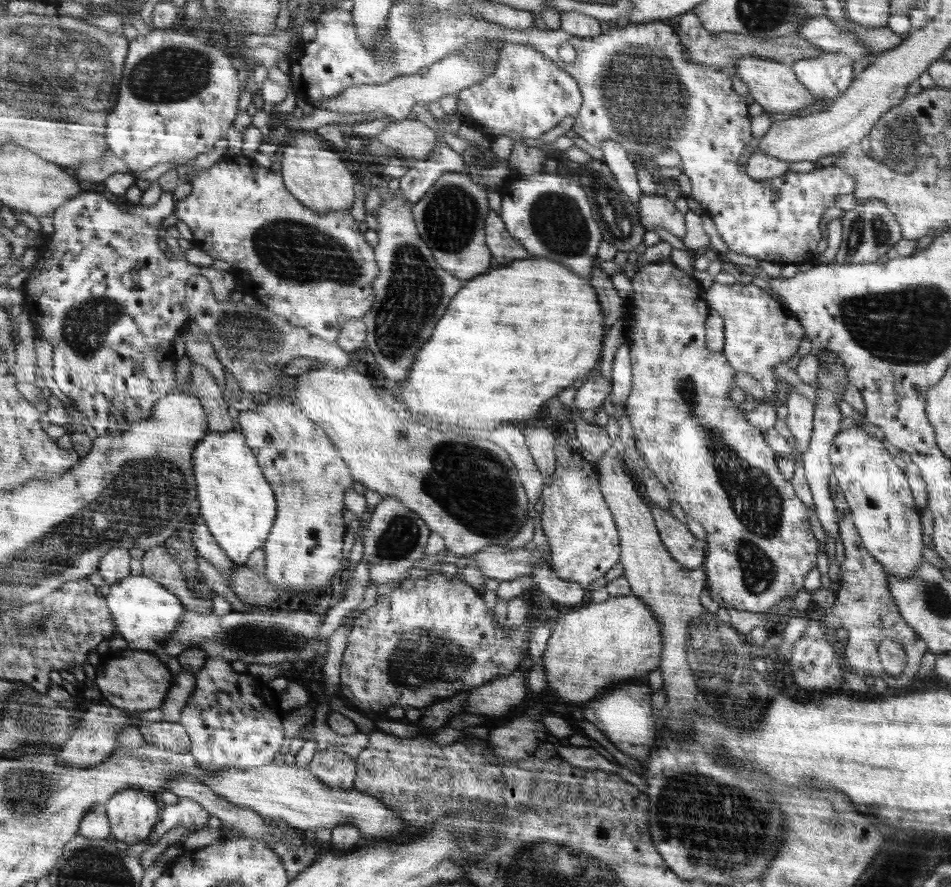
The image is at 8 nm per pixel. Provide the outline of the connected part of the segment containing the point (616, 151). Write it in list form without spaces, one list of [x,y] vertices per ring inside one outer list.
[[[607,138],[601,146],[605,165],[611,170],[622,192],[633,202],[639,214],[641,188],[637,179],[635,164],[627,155],[626,149],[615,140]]]

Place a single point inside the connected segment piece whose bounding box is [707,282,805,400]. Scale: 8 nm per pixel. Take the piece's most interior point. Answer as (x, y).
(760, 332)

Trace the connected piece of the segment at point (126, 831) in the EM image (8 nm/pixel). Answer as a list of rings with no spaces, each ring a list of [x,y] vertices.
[[[124,790],[110,801],[107,810],[113,837],[130,846],[148,841],[161,822],[162,806],[149,791]]]

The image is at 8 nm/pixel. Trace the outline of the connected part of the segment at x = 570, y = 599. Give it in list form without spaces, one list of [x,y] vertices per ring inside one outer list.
[[[538,565],[530,575],[537,587],[559,605],[574,606],[584,600],[585,588],[558,578],[549,565]]]

